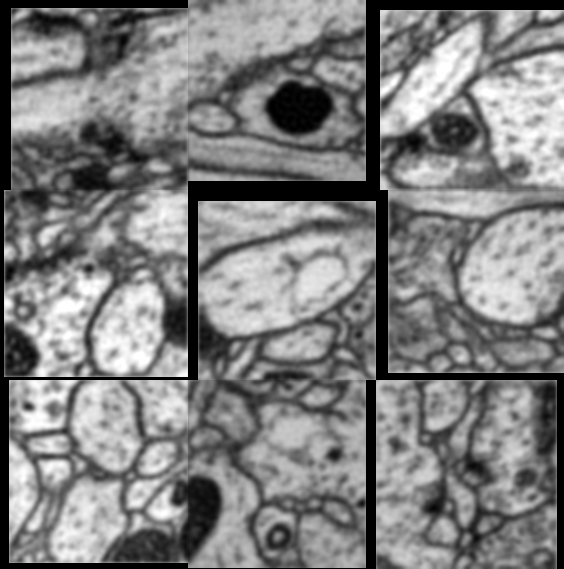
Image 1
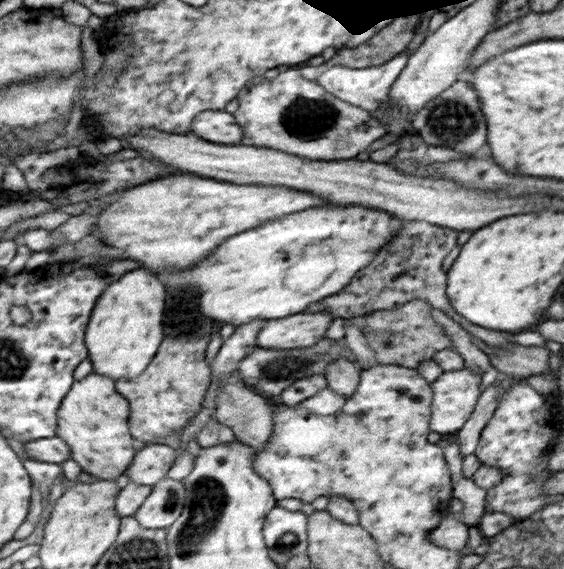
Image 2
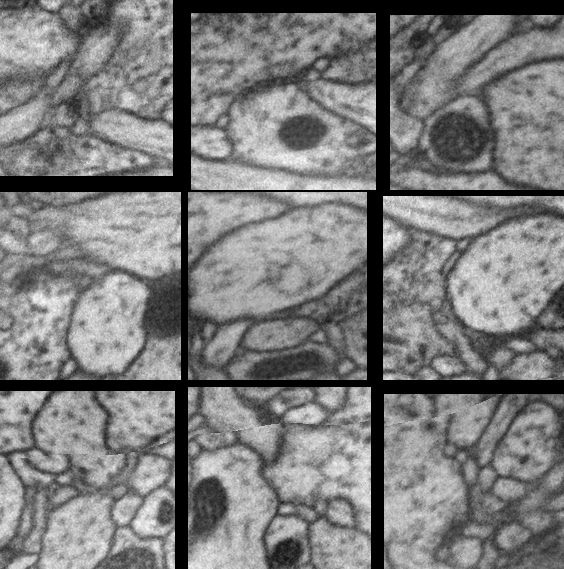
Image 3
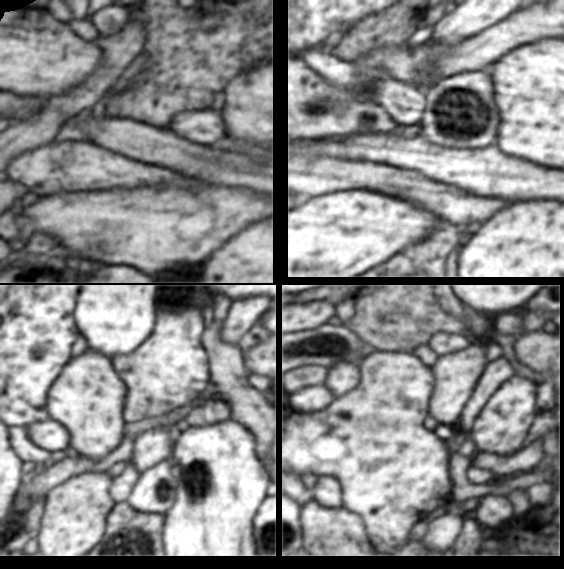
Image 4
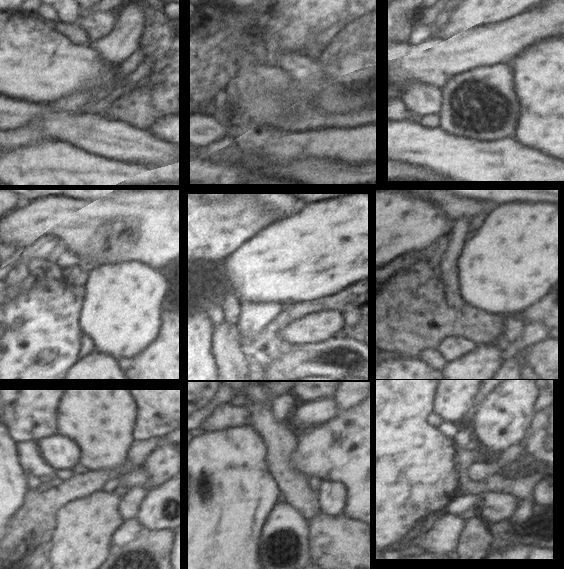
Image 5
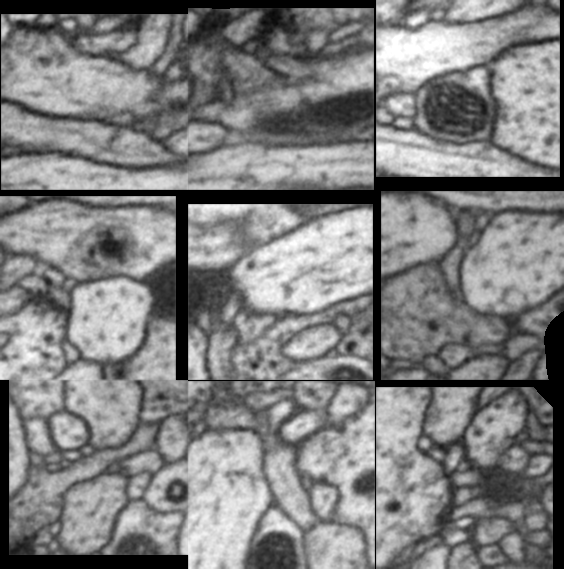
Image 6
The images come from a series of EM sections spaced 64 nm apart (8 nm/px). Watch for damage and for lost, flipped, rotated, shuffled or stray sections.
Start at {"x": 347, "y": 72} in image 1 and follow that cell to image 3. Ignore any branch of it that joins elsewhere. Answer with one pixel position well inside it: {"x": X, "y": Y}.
{"x": 368, "y": 103}

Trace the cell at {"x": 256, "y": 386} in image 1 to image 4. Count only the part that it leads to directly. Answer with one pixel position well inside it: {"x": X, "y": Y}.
{"x": 327, "y": 346}

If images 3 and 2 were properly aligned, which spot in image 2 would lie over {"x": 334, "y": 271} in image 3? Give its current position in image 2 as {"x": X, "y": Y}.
{"x": 353, "y": 267}

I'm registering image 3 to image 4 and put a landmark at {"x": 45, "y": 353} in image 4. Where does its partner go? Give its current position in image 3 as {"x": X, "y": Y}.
{"x": 35, "y": 369}

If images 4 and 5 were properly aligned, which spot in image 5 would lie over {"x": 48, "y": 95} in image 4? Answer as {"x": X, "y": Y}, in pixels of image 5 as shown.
{"x": 38, "y": 98}

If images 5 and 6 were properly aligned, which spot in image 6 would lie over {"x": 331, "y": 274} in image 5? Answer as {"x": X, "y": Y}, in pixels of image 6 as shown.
{"x": 325, "y": 290}

